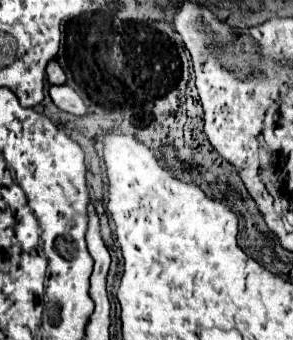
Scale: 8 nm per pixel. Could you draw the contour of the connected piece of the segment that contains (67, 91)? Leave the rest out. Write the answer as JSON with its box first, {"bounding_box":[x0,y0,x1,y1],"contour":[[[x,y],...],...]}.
{"bounding_box":[49,84,87,116],"contour":[[[67,84],[51,86],[49,94],[51,94],[55,106],[61,108],[63,112],[69,112],[69,114],[75,114],[75,116],[83,116],[87,112],[83,100],[79,98],[79,94],[71,86],[67,86]]]}

